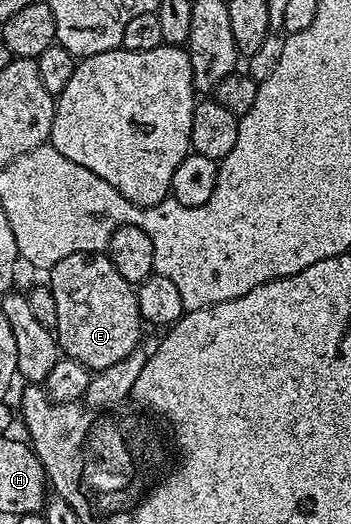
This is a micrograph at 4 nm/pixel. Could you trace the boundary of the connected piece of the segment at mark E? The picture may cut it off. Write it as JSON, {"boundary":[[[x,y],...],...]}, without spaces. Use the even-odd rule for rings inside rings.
{"boundary":[[[100,252],[72,253],[52,265],[47,276],[49,290],[55,295],[55,307],[59,311],[59,323],[55,330],[57,348],[64,356],[96,371],[103,367],[112,367],[114,363],[119,363],[119,359],[127,359],[127,355],[138,352],[140,345],[137,344],[141,341],[143,322],[137,302],[137,290],[127,279],[123,279],[123,275],[119,275],[119,271],[115,271],[108,256]]]}

